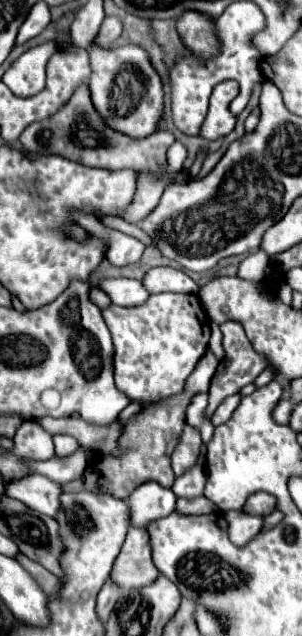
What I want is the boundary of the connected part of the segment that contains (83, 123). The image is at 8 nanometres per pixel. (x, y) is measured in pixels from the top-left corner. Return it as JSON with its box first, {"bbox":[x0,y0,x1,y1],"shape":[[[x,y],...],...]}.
{"bbox":[20,86,176,170],"shape":[[[78,86],[70,100],[48,120],[32,122],[22,134],[20,142],[30,154],[58,154],[78,164],[90,168],[106,168],[106,170],[156,170],[166,160],[166,150],[176,142],[170,130],[158,130],[146,138],[130,138],[114,128],[110,128],[104,118],[96,112],[88,86]]]}

